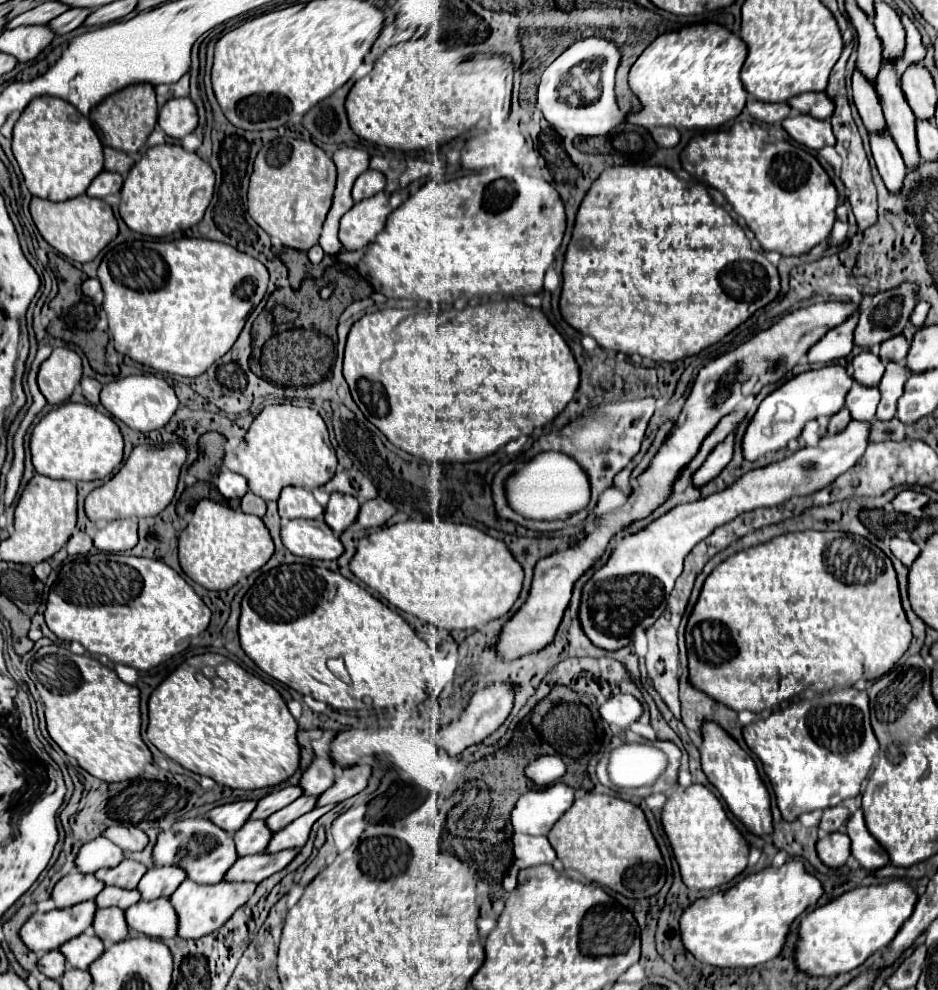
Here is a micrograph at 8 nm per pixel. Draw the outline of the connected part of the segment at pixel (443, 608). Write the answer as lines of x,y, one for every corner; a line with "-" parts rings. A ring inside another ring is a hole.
403,521
377,529
359,539
349,569
397,609
443,629
481,629
485,623
499,619
513,607
523,583
523,569
503,541
481,533
471,525
455,525
449,521

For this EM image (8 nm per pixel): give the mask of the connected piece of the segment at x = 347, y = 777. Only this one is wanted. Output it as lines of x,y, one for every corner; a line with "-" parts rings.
355,765
355,767
347,767
343,769
335,783
323,793
323,797
317,799
315,807
323,807
329,803
341,803
353,795
357,795
359,791
363,791
367,787
367,779
371,775
371,767
369,765

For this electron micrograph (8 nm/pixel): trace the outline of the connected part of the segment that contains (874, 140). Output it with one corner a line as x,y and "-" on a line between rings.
887,129
869,133
869,141
871,141
873,159
877,163
877,169
883,177
887,189
893,193
899,191
903,185
903,177
905,177
905,163
903,163
903,157
901,157
891,133

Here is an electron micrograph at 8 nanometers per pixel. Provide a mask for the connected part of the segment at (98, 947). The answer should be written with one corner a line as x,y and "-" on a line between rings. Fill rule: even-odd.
89,929
79,937
63,943
59,951
63,953
65,963
69,967
89,969
89,965
105,951
105,947
103,947
103,941
99,941
99,937
95,937
95,933

